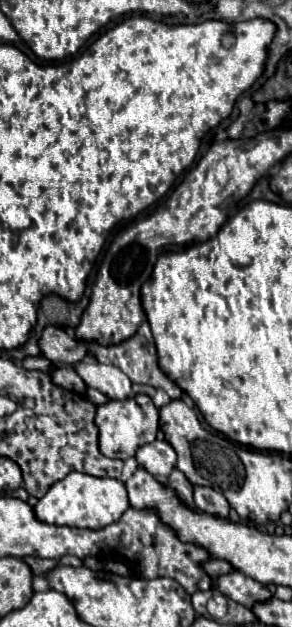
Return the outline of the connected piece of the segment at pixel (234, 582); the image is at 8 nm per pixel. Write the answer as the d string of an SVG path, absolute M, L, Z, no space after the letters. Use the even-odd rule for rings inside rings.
M230 571L226 575L212 577L212 587L244 607L252 607L254 603L272 597L272 593L262 583L242 575L240 571Z

